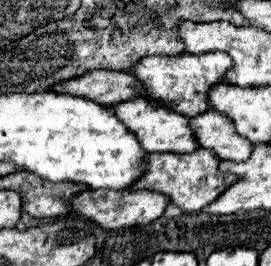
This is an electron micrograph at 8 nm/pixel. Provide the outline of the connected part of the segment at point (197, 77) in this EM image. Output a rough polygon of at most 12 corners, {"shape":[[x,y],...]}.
{"shape":[[226,53],[144,57],[148,97],[194,117],[224,81]]}

